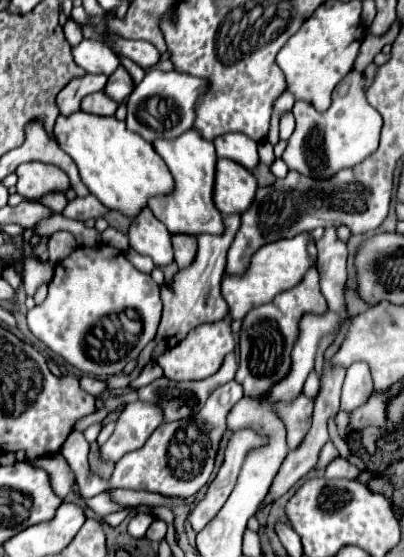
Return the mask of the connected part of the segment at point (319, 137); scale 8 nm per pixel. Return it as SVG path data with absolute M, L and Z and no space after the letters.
M354 69L340 81L340 85L336 85L332 105L326 109L326 113L318 113L304 101L294 103L292 113L296 117L296 129L290 135L288 147L282 155L282 161L288 165L288 169L304 175L310 173L316 179L328 179L336 171L364 161L378 149L382 117L372 105L368 105L364 85L364 75Z

